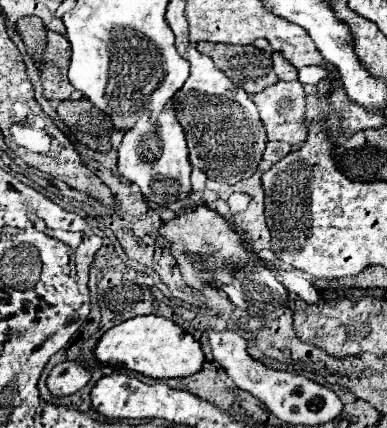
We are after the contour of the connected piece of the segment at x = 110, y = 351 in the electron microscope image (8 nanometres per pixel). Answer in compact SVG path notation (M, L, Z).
M136 316L114 326L100 338L94 354L106 366L128 368L160 380L196 374L198 370L202 370L204 364L204 352L200 342L196 342L192 334L188 334L176 322L162 316Z

